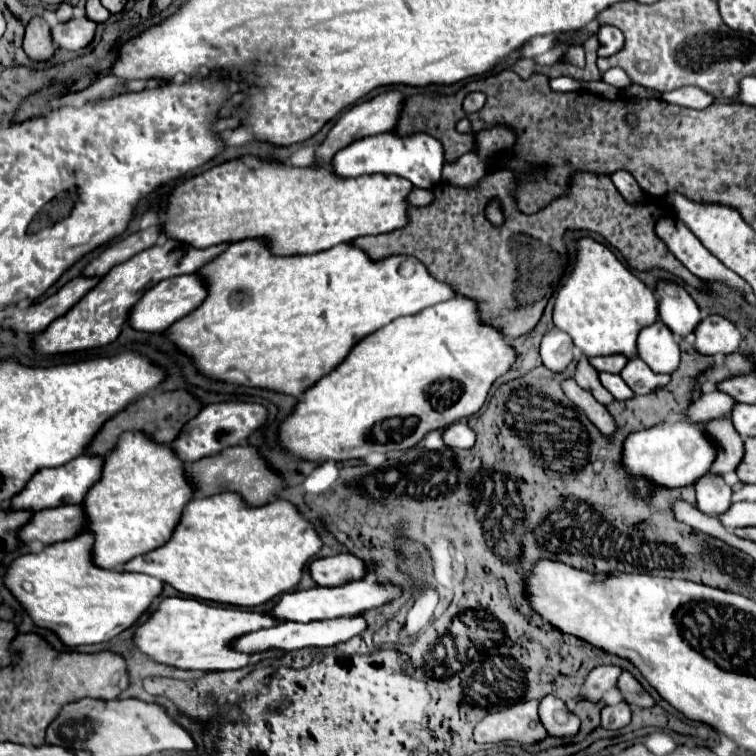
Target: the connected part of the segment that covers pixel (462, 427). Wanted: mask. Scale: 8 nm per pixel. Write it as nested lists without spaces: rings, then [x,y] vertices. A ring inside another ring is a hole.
[[[458,421],[444,429],[442,439],[444,445],[450,449],[470,449],[476,441],[476,433],[472,433],[472,429],[464,421]]]

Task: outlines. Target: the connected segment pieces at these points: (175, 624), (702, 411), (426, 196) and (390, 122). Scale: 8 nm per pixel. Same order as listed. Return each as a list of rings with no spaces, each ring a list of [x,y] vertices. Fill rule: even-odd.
[[[168,597],[168,599],[162,599],[160,605],[152,611],[152,615],[134,631],[132,643],[134,643],[144,655],[148,655],[152,661],[164,663],[164,665],[168,665],[168,667],[176,667],[176,669],[184,669],[184,671],[192,671],[192,669],[198,669],[198,671],[230,671],[230,669],[240,669],[240,667],[250,665],[250,663],[258,663],[260,659],[266,659],[266,657],[280,657],[280,655],[282,655],[282,653],[276,651],[276,649],[274,649],[274,651],[266,651],[266,653],[244,655],[244,653],[238,653],[238,651],[234,651],[234,649],[230,647],[230,641],[232,641],[232,639],[236,639],[236,637],[240,637],[240,635],[244,635],[244,633],[252,633],[252,631],[264,629],[264,627],[274,627],[276,623],[280,623],[280,621],[272,619],[268,613],[262,613],[262,611],[248,611],[248,609],[234,609],[234,607],[224,607],[224,605],[212,605],[212,603],[204,603],[204,601],[198,601],[198,599],[190,599],[190,597]]]
[[[708,391],[708,393],[702,393],[698,399],[694,399],[688,405],[686,419],[700,421],[700,417],[702,417],[702,423],[704,423],[704,417],[708,417],[708,421],[710,421],[710,419],[730,415],[732,407],[734,407],[734,399],[730,395],[720,393],[720,391]]]
[[[414,188],[407,198],[410,206],[425,206],[430,204],[434,199],[431,189]]]
[[[386,91],[386,93],[382,93],[382,95],[378,95],[378,97],[370,99],[370,101],[354,105],[352,109],[348,109],[336,121],[336,125],[326,135],[324,143],[316,147],[316,151],[314,151],[314,165],[330,165],[332,157],[340,149],[344,149],[344,145],[350,145],[350,141],[358,141],[358,139],[364,139],[364,137],[370,137],[370,135],[376,135],[376,133],[392,131],[394,125],[396,125],[396,119],[400,117],[400,111],[402,111],[402,95],[398,91]]]

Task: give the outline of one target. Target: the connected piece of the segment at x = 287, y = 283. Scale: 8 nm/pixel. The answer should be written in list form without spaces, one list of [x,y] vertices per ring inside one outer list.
[[[248,239],[232,243],[208,265],[196,271],[208,281],[208,299],[196,311],[172,323],[164,337],[192,359],[192,365],[206,377],[232,385],[260,387],[282,395],[302,395],[322,375],[338,367],[348,351],[366,335],[388,325],[402,315],[420,313],[440,301],[452,299],[456,293],[448,283],[436,281],[426,267],[406,255],[370,261],[370,257],[348,245],[336,245],[328,251],[298,257],[276,257],[264,239]]]

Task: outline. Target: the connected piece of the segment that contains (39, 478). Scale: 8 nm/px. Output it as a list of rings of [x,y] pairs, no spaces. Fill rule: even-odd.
[[[80,455],[72,461],[68,461],[64,467],[40,469],[32,477],[32,481],[28,481],[28,485],[16,497],[12,497],[10,505],[16,505],[16,509],[36,509],[36,513],[40,509],[50,509],[56,505],[72,505],[72,503],[78,505],[78,503],[82,503],[82,497],[86,495],[90,485],[94,485],[98,481],[100,469],[102,469],[102,459],[96,459],[90,455]]]

